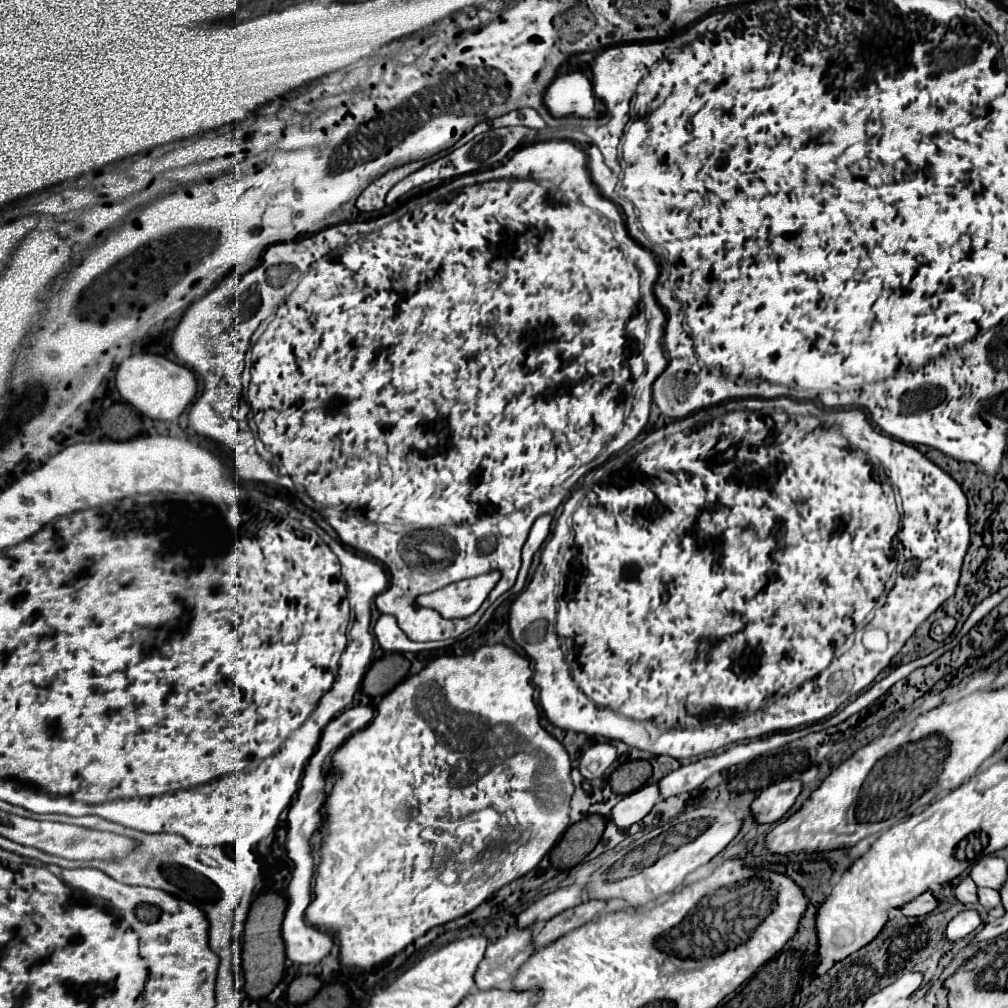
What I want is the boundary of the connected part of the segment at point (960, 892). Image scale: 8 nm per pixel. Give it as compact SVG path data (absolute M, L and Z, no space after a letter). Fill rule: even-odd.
M966 875L962 881L960 881L960 885L956 887L956 899L960 901L960 903L964 903L964 905L974 905L974 903L978 903L978 887L976 887L976 883L972 881L972 877L970 875Z

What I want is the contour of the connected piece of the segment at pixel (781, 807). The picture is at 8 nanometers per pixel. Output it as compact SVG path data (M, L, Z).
M778 781L758 793L750 803L750 813L754 815L756 823L776 823L782 815L794 805L802 783L800 781Z

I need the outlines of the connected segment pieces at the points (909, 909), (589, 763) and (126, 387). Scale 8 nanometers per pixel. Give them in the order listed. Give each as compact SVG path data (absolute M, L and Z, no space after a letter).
M926 891L920 897L916 897L914 901L910 901L908 905L902 905L900 911L908 917L922 917L922 915L928 915L930 911L934 911L936 907L938 907L938 899L930 891Z
M608 741L594 743L582 755L578 769L586 779L596 779L596 777L602 777L616 759L618 759L618 751L612 743L608 743Z
M138 353L122 361L116 373L116 387L120 395L142 415L158 421L176 421L196 395L196 379L190 369L152 353Z

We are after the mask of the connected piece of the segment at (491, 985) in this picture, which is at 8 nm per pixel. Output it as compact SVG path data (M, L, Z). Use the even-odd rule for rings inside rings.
M532 927L522 931L510 931L506 937L488 945L486 957L476 969L476 987L480 991L510 987L510 981L514 979L518 967L534 951L530 935Z

